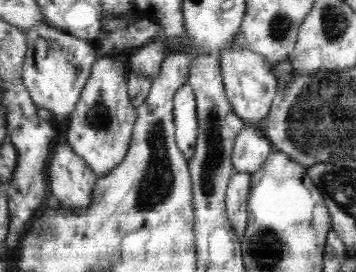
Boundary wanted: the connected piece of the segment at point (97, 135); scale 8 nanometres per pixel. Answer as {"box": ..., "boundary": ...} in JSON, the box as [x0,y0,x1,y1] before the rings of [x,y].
{"box":[68,56,137,177],"boundary":[[[101,56],[92,64],[79,102],[70,114],[68,143],[99,177],[125,158],[137,120],[137,109],[128,95],[127,72],[128,69],[119,60]]]}

